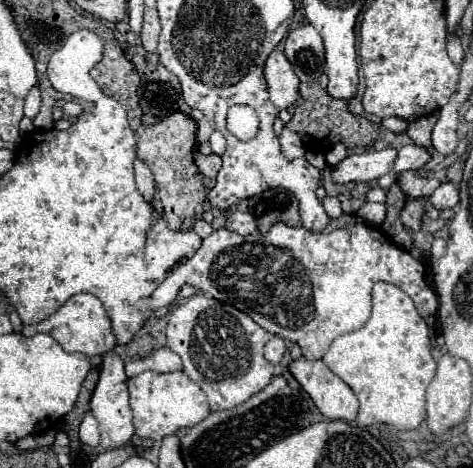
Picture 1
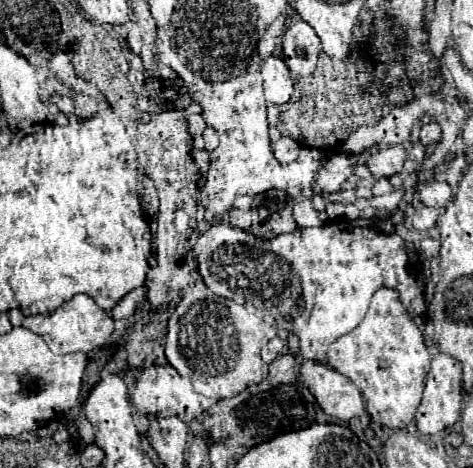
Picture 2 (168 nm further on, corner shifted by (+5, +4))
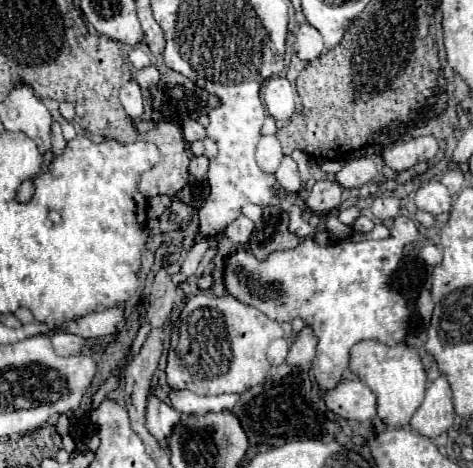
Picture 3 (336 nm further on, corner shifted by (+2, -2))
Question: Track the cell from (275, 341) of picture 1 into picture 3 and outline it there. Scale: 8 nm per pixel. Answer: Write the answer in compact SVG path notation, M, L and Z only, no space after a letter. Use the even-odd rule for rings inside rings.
M276 339L270 347L268 347L268 359L272 365L280 365L288 355L288 343L286 339Z

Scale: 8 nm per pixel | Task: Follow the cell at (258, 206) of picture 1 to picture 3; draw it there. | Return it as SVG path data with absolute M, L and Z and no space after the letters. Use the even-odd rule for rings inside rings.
M268 207L264 209L264 217L256 223L248 247L256 259L264 261L270 253L292 249L298 243L300 237L288 231L288 213L276 207Z

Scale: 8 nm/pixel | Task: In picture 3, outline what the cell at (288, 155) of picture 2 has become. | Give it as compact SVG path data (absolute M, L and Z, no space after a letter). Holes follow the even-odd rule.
M292 157L282 159L282 165L276 171L276 179L288 193L298 193L302 189L302 181L300 181L300 175L298 175L298 165Z

